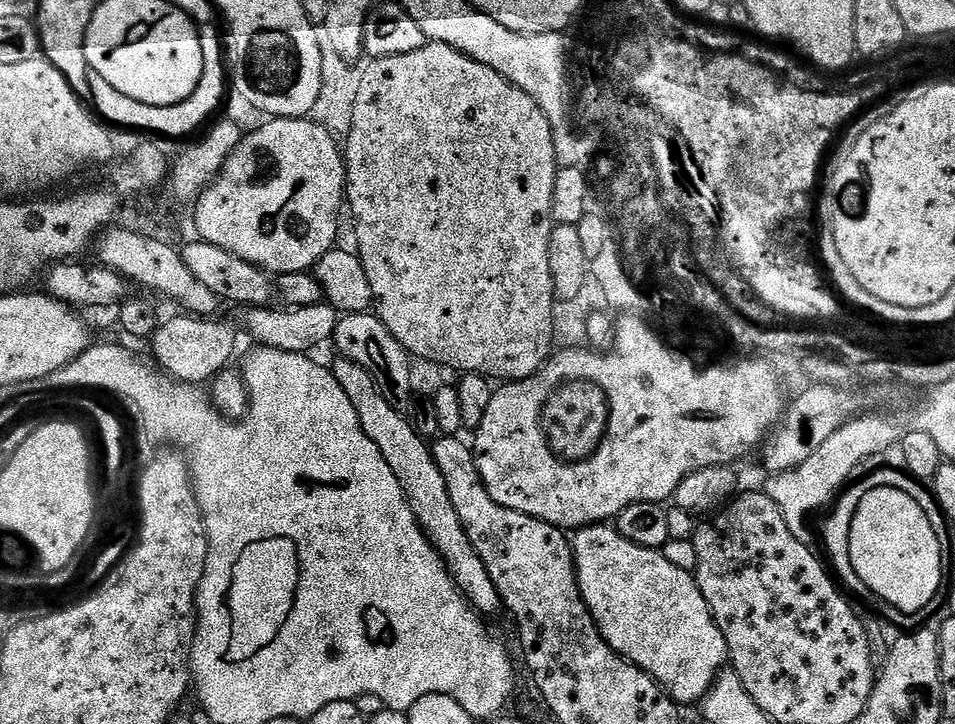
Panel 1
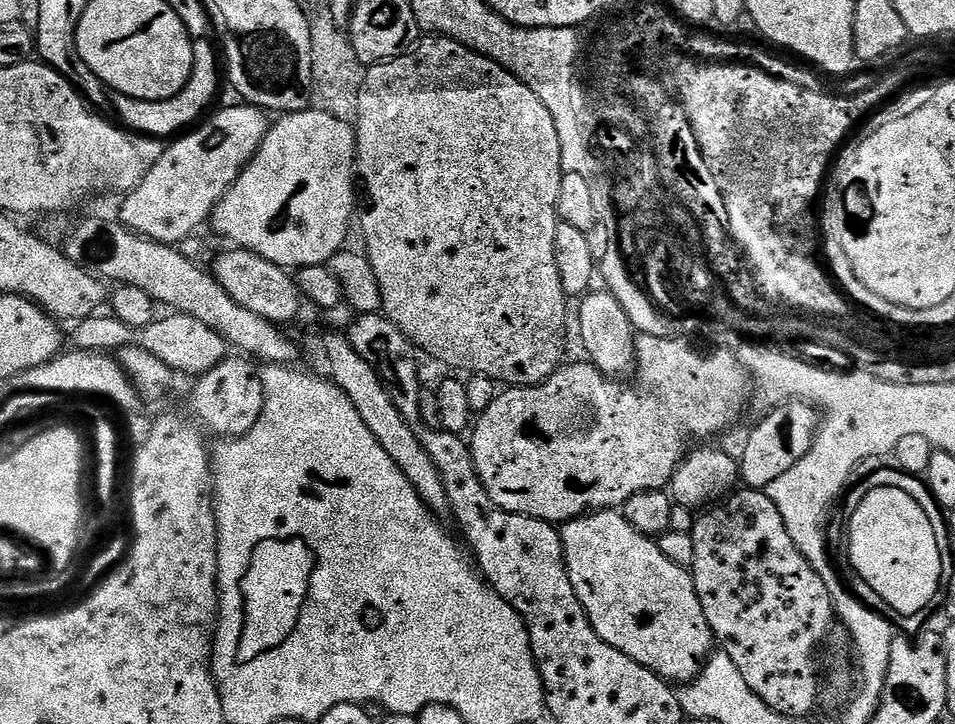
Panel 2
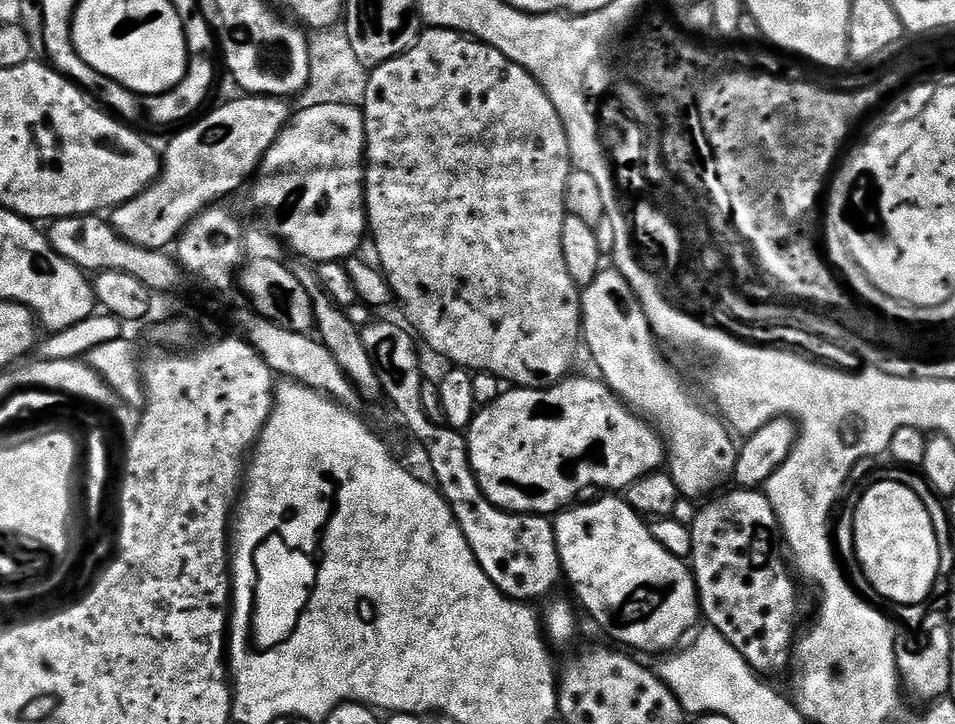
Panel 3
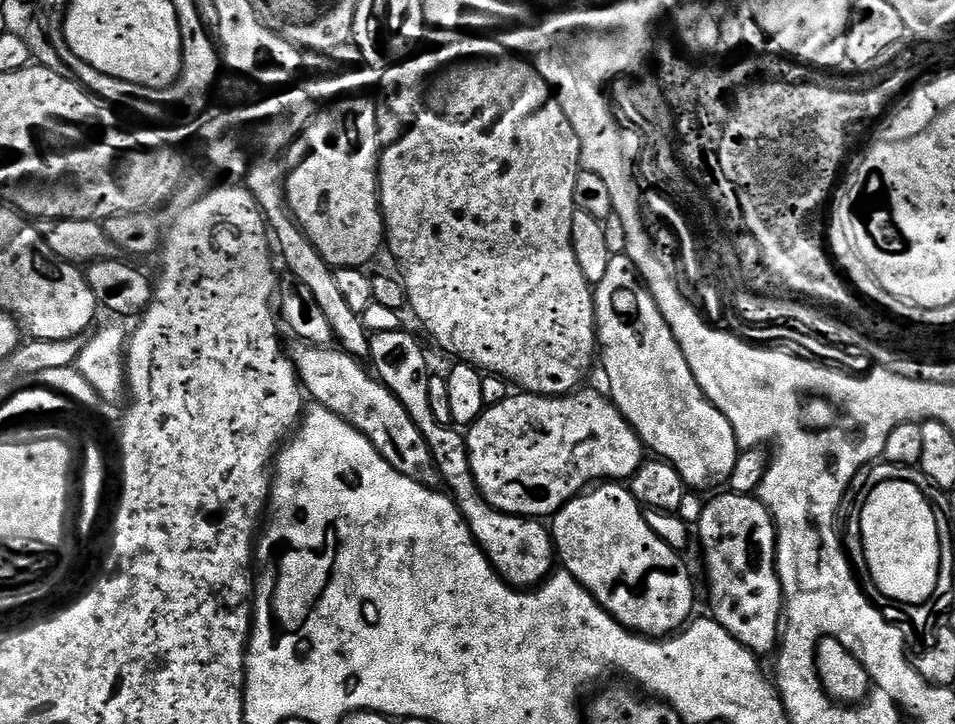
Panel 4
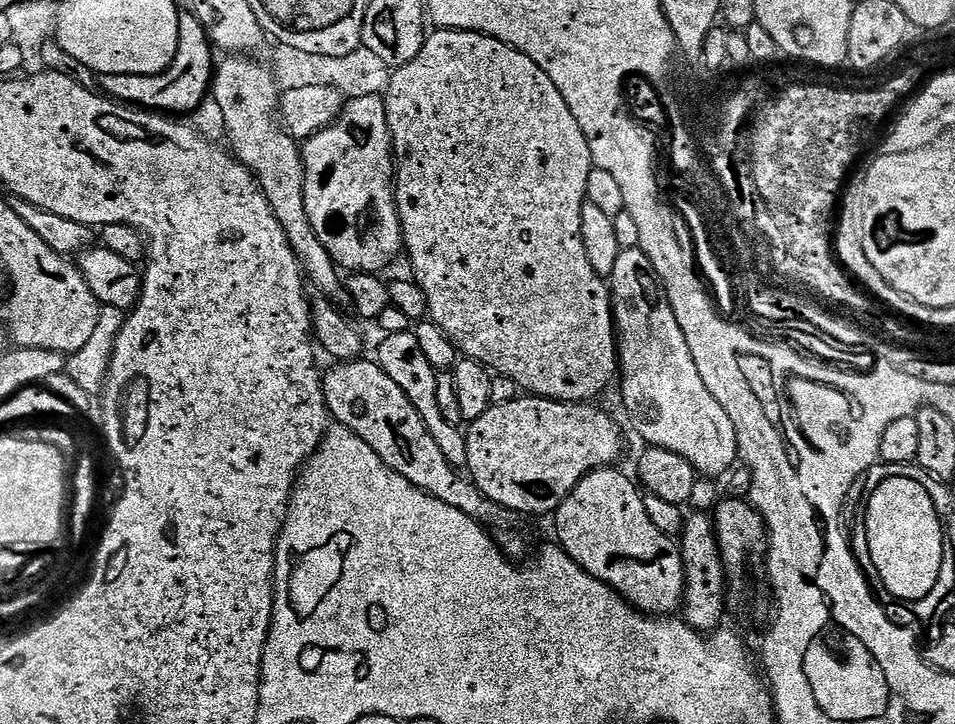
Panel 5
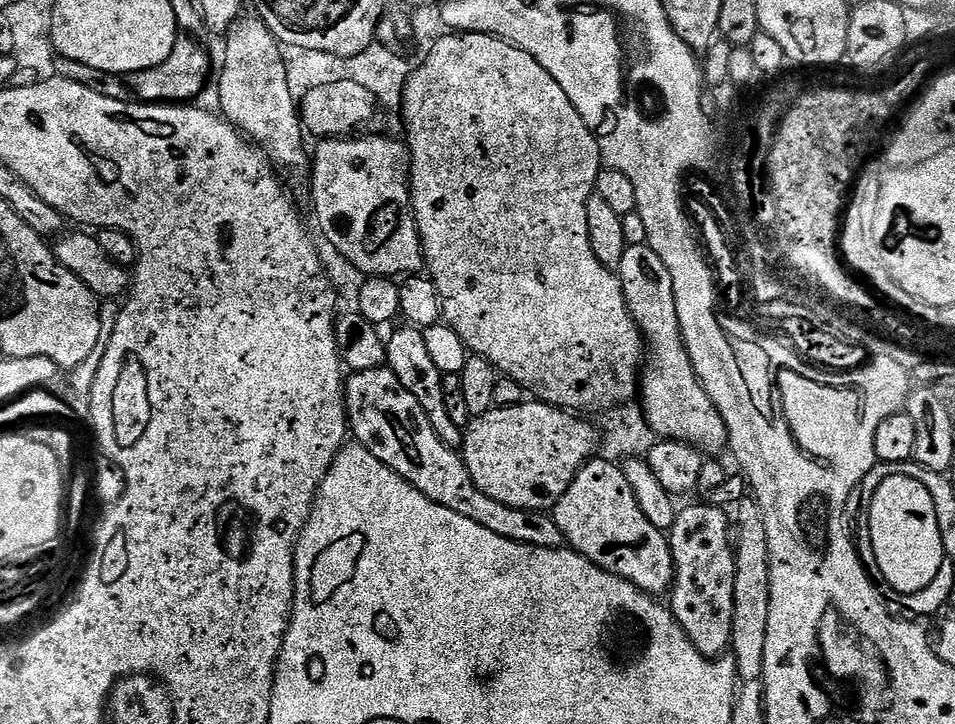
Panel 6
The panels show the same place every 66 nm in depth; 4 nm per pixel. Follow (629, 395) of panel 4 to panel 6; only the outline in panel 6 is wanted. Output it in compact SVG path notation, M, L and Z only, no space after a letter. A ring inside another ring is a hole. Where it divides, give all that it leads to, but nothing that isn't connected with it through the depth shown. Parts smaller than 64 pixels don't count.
M631 244L623 252L622 262L619 263L616 273L623 286L623 294L627 300L632 320L644 337L646 345L646 359L641 375L640 407L648 425L657 437L677 440L680 443L691 444L700 449L705 455L718 456L727 449L728 431L725 420L722 418L713 400L706 394L693 369L692 360L689 358L688 349L684 345L681 334L681 324L678 322L677 307L674 303L673 279L665 262L648 244Z

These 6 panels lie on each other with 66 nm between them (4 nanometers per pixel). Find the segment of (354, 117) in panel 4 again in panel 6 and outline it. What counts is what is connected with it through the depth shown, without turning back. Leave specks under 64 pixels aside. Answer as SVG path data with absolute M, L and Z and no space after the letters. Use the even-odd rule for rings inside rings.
M364 136L361 140L353 138L324 138L320 144L314 148L314 155L310 160L310 173L312 172L312 208L316 211L316 224L320 227L320 232L332 243L332 248L344 260L349 260L358 271L364 272L365 277L387 276L389 278L399 277L399 272L403 274L416 274L425 267L424 251L420 245L420 235L416 225L416 215L412 213L412 189L410 187L410 161L408 159L408 149L403 143L391 140L388 136Z

